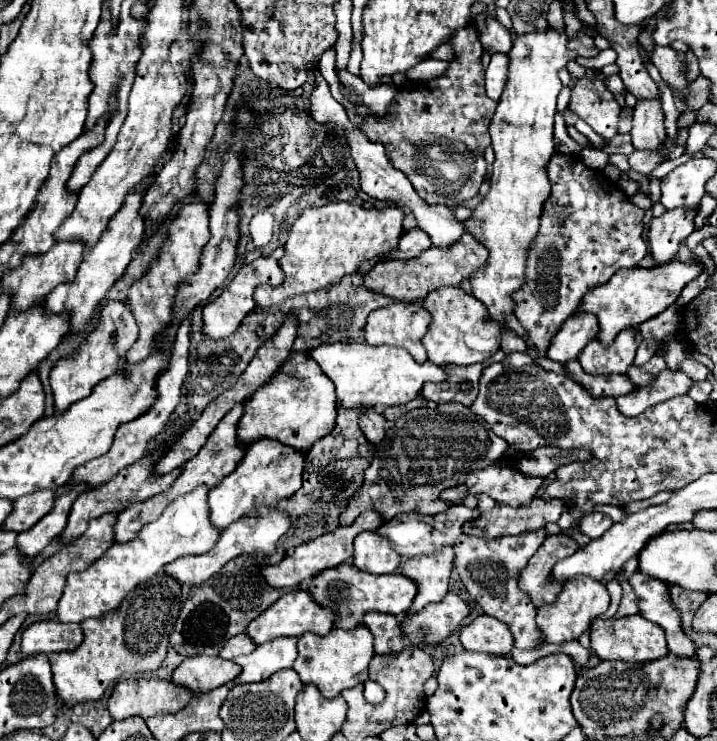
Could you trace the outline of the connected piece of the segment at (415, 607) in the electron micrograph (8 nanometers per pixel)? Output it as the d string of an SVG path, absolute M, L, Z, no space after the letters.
M453 548L441 550L433 556L409 558L403 564L401 574L417 584L417 596L411 608L405 612L405 618L415 616L425 604L441 602L449 592L449 576L453 568Z

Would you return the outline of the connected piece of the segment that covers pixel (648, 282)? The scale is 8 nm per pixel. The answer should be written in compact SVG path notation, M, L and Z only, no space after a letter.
M669 262L663 266L655 268L629 268L629 270L619 270L615 276L611 276L609 282L597 286L589 294L585 294L579 314L593 314L599 320L599 334L597 340L603 346L611 346L611 342L617 338L621 330L635 328L641 322L657 316L665 308L669 308L681 288L695 280L701 274L699 264L683 264L683 262Z

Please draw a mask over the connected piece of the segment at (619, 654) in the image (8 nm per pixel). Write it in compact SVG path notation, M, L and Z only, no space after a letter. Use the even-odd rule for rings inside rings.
M631 614L623 618L595 618L591 624L591 650L601 658L601 660L625 660L625 662L649 662L655 658L665 656L667 644L665 644L665 634L663 628L655 622L645 620L641 614Z

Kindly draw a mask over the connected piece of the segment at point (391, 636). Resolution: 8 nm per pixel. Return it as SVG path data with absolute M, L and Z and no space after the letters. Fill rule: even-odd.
M367 612L363 622L375 636L377 656L397 656L399 652L403 652L405 648L403 630L395 616L381 614L381 612Z

